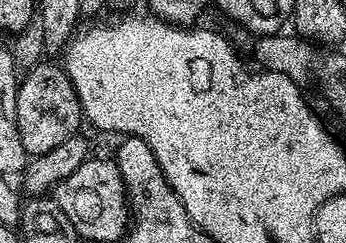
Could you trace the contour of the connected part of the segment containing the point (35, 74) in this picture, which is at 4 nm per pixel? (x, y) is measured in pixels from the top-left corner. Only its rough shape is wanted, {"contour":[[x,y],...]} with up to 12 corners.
{"contour":[[58,65],[22,75],[17,132],[29,156],[76,137],[77,92]]}

